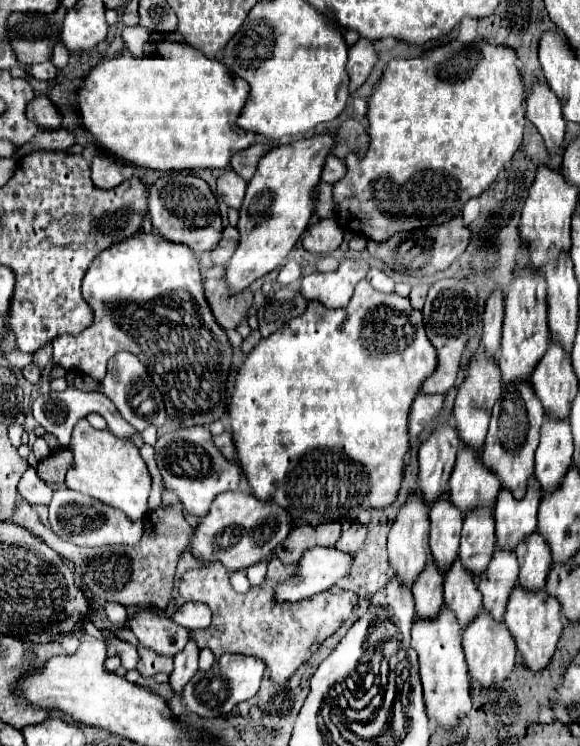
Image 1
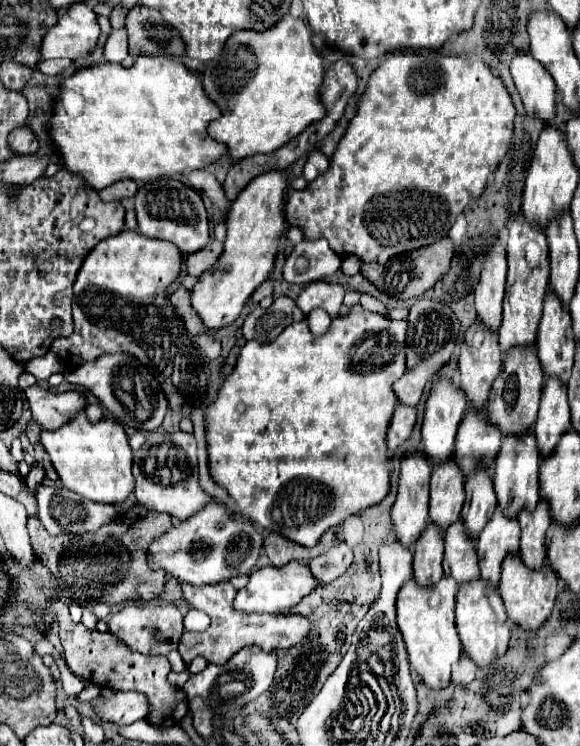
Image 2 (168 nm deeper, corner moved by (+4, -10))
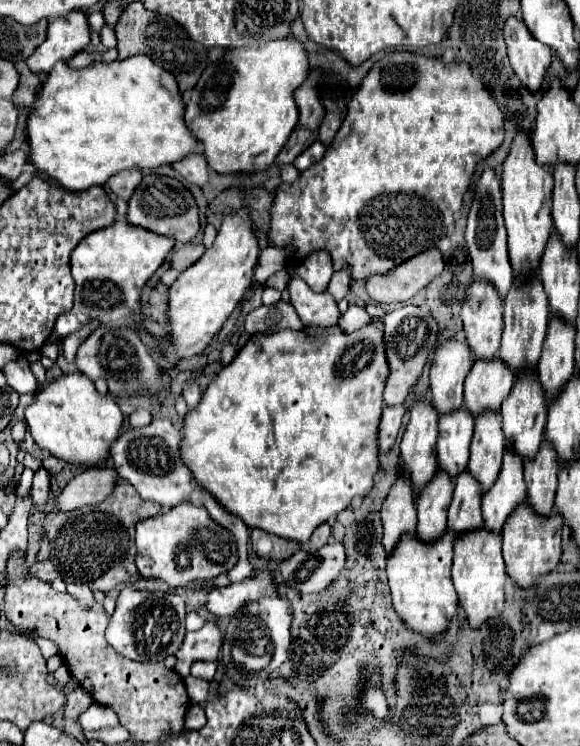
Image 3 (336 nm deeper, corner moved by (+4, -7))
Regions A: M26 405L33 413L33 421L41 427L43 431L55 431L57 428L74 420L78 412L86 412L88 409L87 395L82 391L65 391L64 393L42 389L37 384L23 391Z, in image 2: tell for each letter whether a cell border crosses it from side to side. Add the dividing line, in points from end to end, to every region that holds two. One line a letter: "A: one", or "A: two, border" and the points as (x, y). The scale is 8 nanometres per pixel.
A: one

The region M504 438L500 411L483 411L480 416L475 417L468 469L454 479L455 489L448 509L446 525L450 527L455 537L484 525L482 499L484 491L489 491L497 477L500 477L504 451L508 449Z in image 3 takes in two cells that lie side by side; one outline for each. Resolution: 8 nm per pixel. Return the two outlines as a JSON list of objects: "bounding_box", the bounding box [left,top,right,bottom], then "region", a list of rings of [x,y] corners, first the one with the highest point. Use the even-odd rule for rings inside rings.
[{"bounding_box":[468,411,508,491],"region":[[[483,411],[475,417],[468,470],[482,491],[489,491],[500,477],[504,451],[508,449],[504,438],[500,411]]]},{"bounding_box":[446,469,484,537],"region":[[[466,469],[454,479],[455,489],[448,509],[446,525],[452,534],[459,537],[484,525],[482,515],[482,499],[484,491],[474,480],[474,476]]]}]

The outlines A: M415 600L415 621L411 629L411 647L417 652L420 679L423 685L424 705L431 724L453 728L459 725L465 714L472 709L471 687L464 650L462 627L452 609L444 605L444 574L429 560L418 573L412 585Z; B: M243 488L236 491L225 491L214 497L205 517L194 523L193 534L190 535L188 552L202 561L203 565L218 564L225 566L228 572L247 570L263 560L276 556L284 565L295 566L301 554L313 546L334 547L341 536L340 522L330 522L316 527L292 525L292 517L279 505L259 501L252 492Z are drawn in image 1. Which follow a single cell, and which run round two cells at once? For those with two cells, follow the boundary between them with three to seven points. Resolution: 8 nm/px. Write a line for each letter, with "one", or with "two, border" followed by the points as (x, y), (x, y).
A: two, border (443, 605), (438, 609), (436, 615), (431, 618), (415, 614)
B: two, border (292, 525), (285, 538), (273, 550), (273, 554)

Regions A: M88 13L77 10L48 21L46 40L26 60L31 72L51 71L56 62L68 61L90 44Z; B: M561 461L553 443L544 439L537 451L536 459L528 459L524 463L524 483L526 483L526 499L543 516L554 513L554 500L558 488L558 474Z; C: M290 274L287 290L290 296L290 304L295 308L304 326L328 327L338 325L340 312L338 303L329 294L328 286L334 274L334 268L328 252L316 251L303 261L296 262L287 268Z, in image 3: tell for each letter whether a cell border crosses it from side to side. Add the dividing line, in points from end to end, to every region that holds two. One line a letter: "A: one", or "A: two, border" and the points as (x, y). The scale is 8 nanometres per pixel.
A: one
B: one
C: two, border (290, 276), (298, 275), (314, 291), (327, 291)

